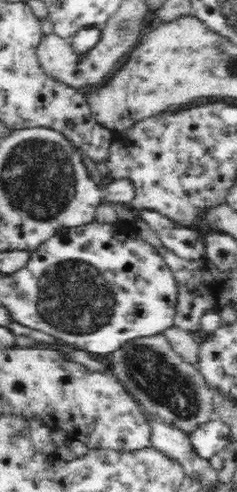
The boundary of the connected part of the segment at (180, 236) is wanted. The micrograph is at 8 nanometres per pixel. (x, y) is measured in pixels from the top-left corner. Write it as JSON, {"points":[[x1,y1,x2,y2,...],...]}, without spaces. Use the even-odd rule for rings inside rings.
{"points":[[139,209,138,215,152,228,162,244,183,259,206,257,204,238,194,228,184,227,156,210]]}

